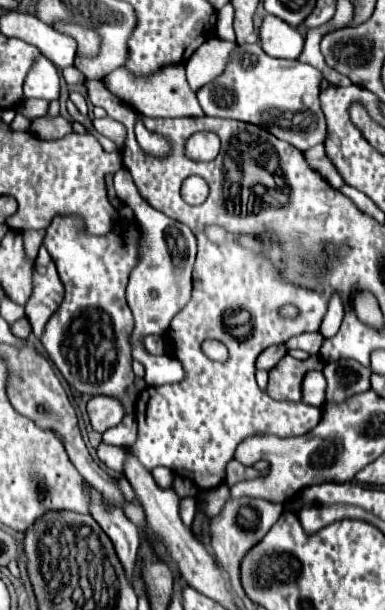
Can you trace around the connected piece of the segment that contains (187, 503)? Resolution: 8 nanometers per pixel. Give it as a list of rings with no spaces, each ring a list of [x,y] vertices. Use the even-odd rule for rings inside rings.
[[[186,497],[186,499],[182,499],[180,517],[182,517],[182,521],[184,521],[184,525],[186,525],[186,527],[192,527],[194,513],[196,513],[196,499],[194,499],[194,497]]]

